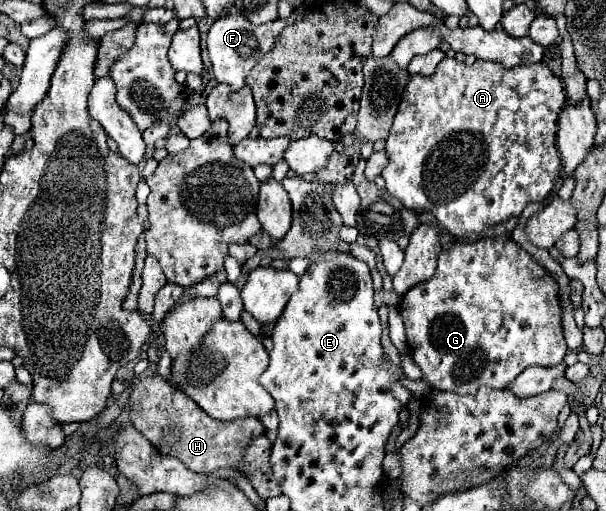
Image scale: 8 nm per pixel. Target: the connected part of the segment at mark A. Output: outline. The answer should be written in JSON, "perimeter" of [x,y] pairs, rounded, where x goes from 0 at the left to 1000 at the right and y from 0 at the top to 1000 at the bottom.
{"perimeter":[[[731,114],[718,141],[711,149],[678,149],[665,196],[658,204],[645,262],[635,282],[635,297],[642,305],[642,321],[629,337],[639,360],[639,376],[662,391],[662,399],[682,415],[708,415],[715,419],[724,438],[748,458],[751,466],[767,466],[774,458],[790,458],[807,442],[820,442],[847,423],[856,423],[870,395],[896,395],[899,384],[909,376],[916,348],[926,337],[926,305],[919,294],[919,223],[926,223],[926,211],[932,211],[932,172],[922,153],[909,145],[909,137],[899,125],[873,125],[873,129],[850,129],[850,133],[830,133],[817,121],[797,121],[784,117],[784,125],[771,129],[764,121],[754,121],[751,114]]]}

